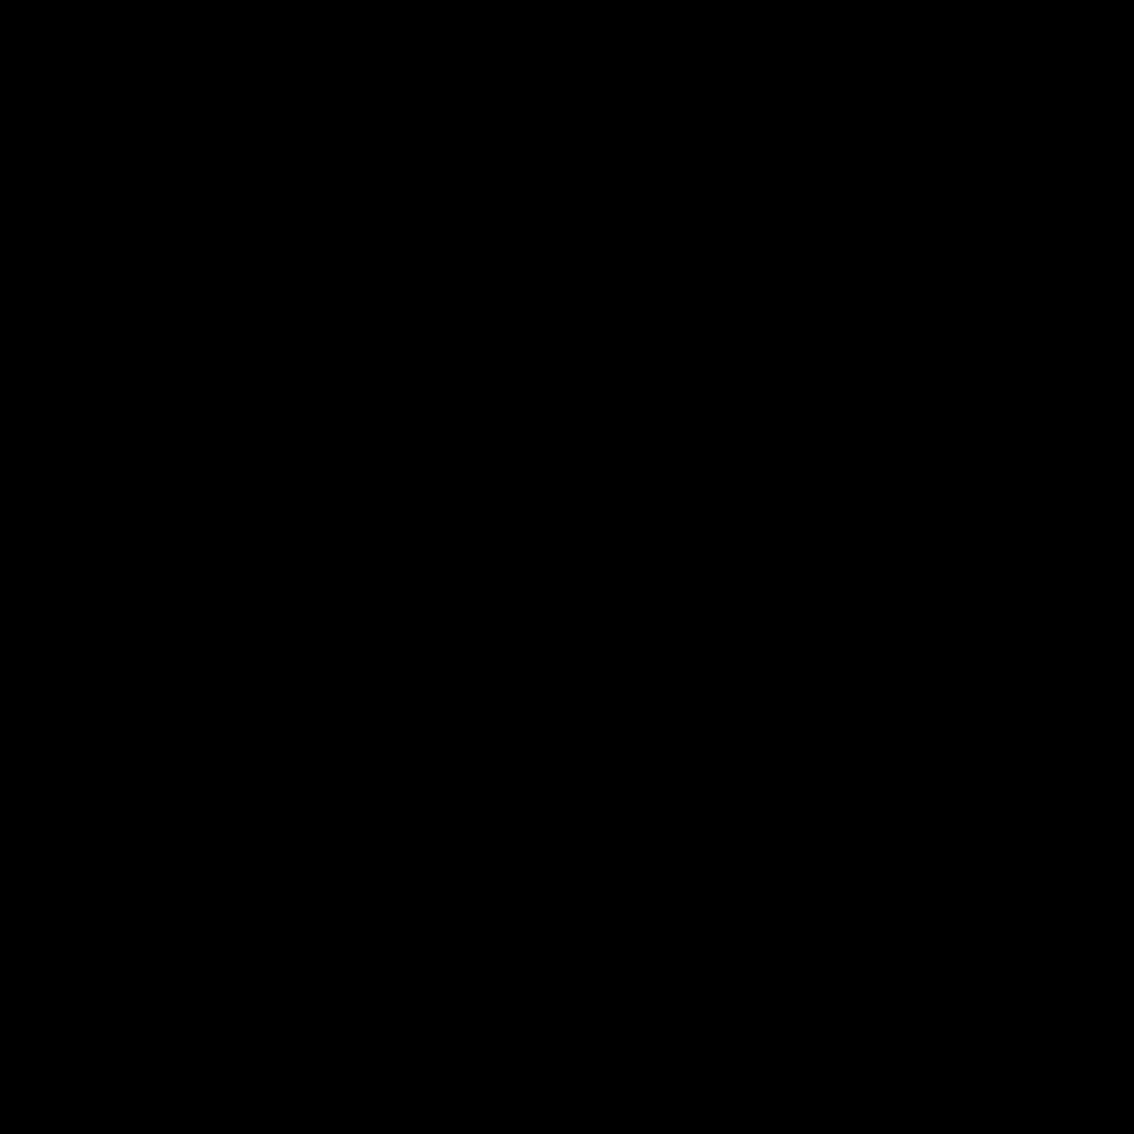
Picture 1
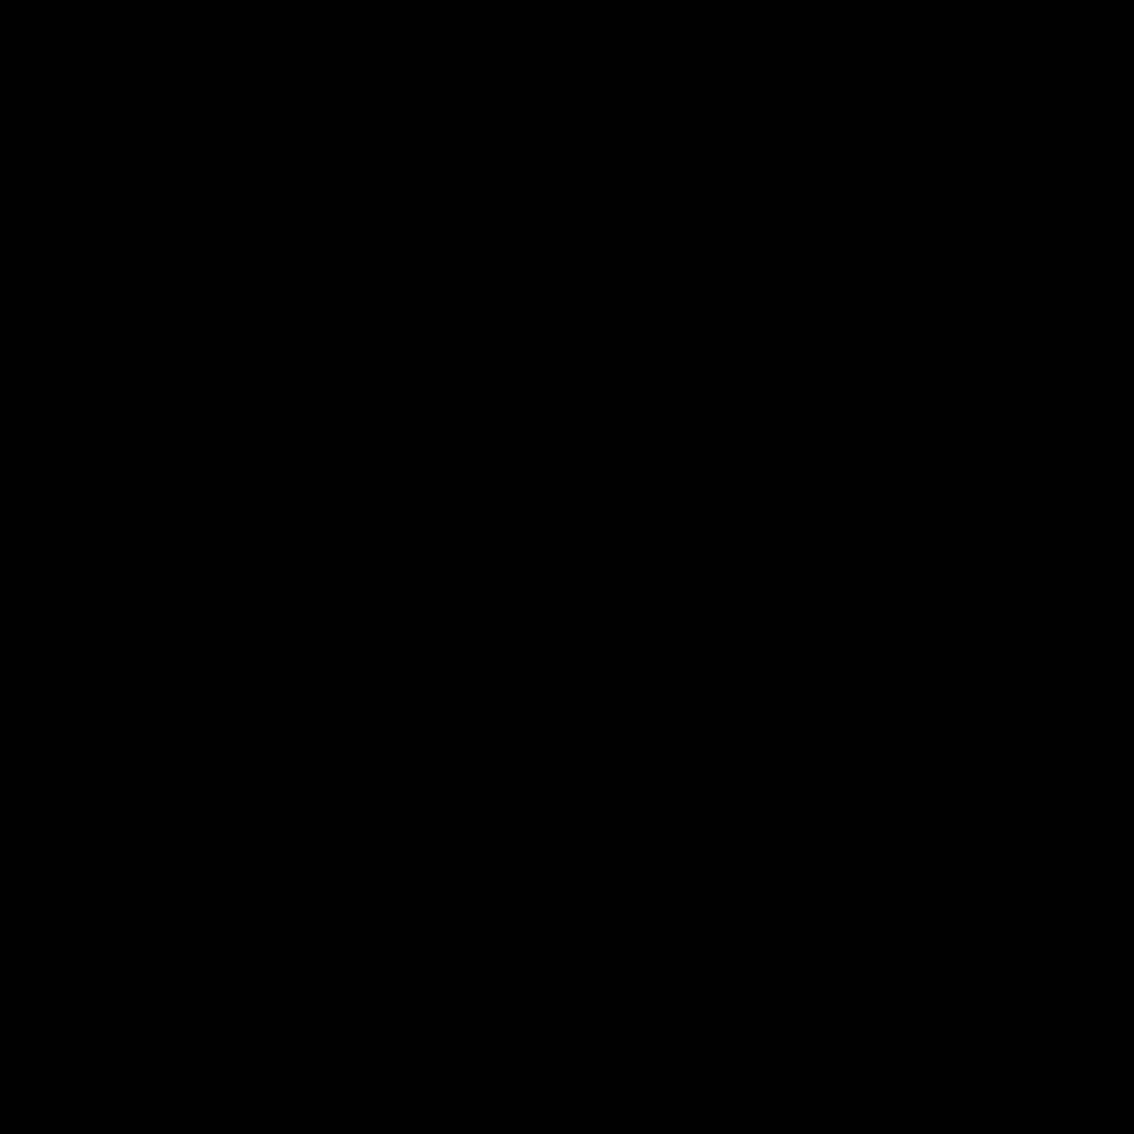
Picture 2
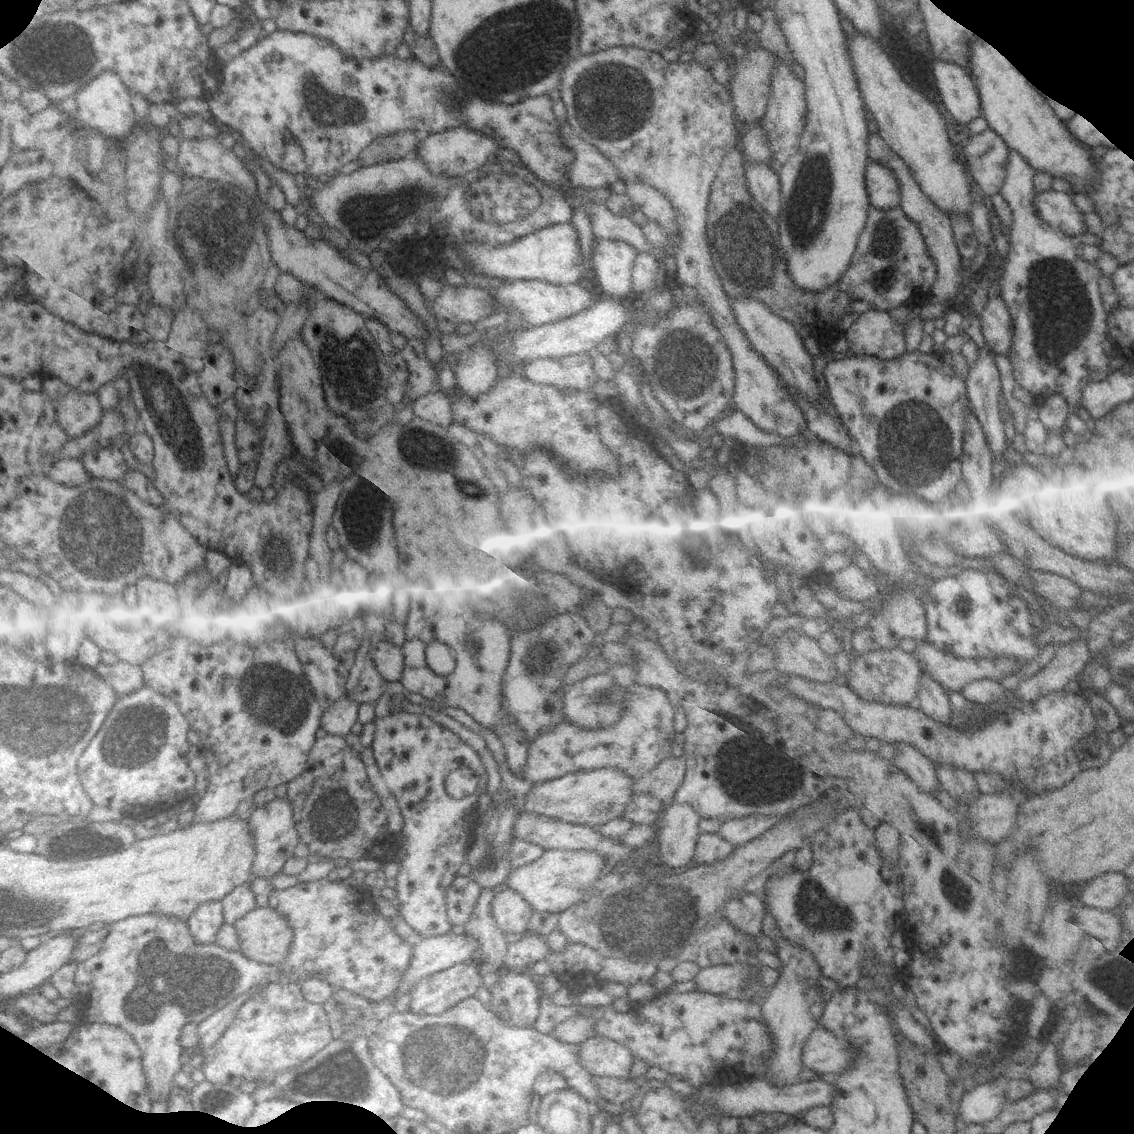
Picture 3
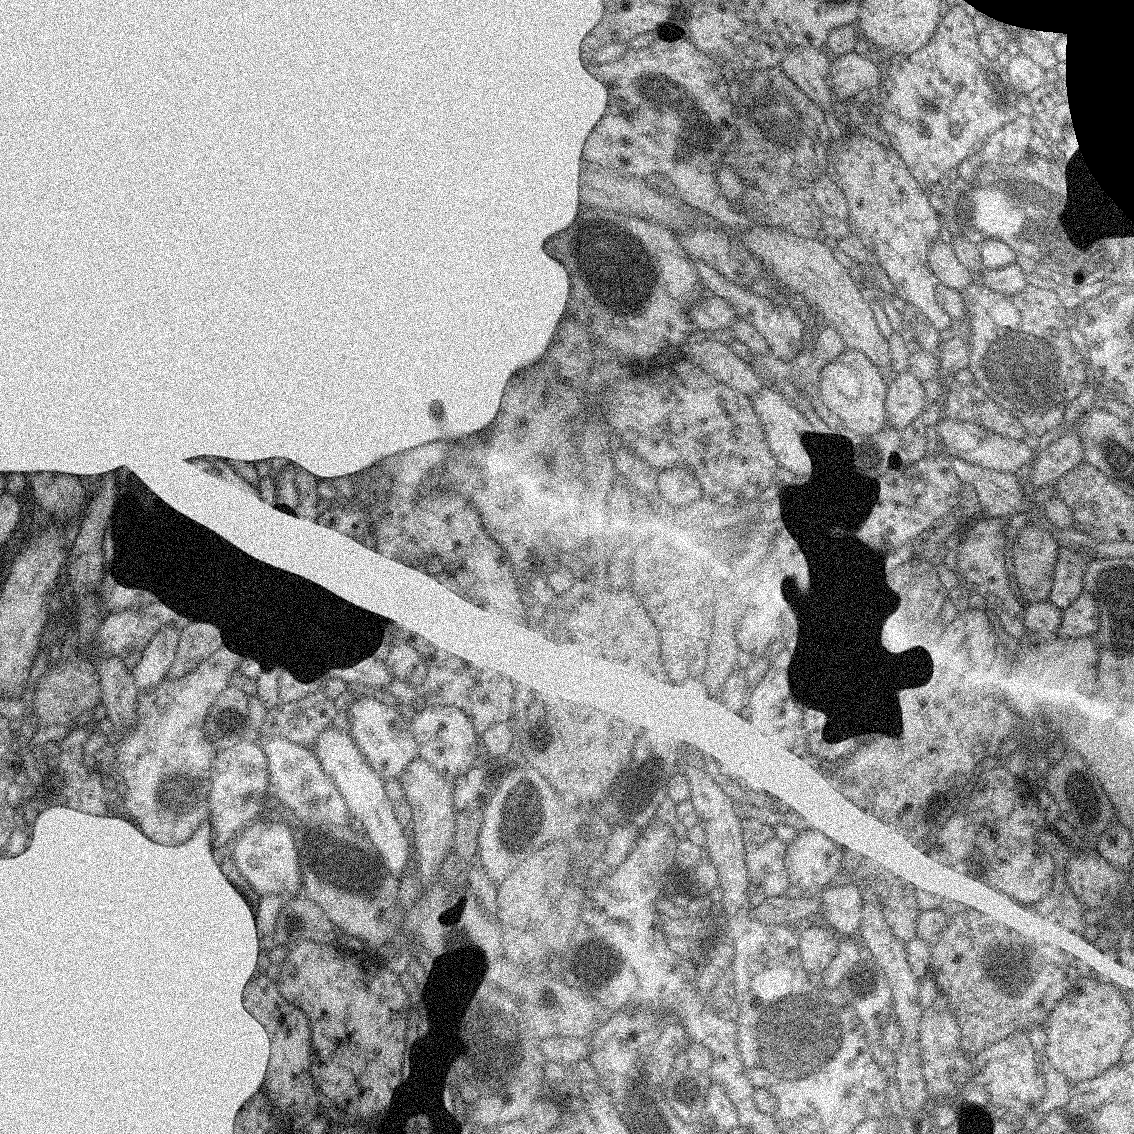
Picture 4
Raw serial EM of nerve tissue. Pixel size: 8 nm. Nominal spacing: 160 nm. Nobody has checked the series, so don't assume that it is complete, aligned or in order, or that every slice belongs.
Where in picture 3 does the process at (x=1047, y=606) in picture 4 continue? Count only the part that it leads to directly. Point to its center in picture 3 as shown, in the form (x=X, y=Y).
(x=237, y=902)

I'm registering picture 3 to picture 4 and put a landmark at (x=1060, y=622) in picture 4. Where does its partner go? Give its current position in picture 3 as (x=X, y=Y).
(x=217, y=925)

